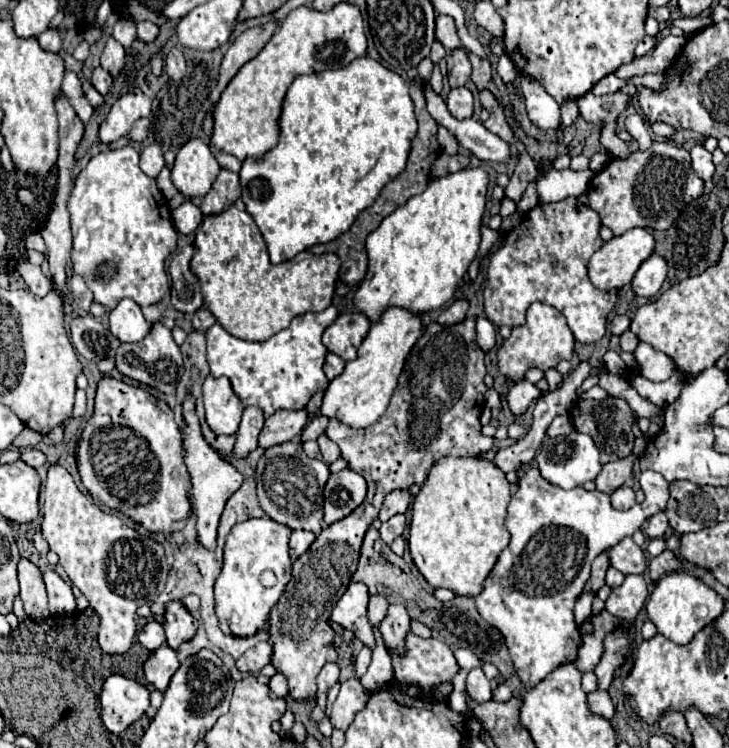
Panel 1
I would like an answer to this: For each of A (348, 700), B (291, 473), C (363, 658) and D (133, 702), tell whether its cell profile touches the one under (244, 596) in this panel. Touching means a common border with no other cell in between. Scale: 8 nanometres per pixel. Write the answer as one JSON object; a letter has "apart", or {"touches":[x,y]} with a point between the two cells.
{"A":"apart","B":{"touches":[279,522]},"C":"apart","D":"apart"}

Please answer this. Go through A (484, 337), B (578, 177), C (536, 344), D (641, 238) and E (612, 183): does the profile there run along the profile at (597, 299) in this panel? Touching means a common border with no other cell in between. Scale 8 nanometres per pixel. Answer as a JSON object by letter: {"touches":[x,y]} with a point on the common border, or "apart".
{"A":{"touches":[490,320]},"B":{"touches":[558,202]},"C":{"touches":[555,309]},"D":{"touches":[590,279]},"E":{"touches":[597,213]}}

